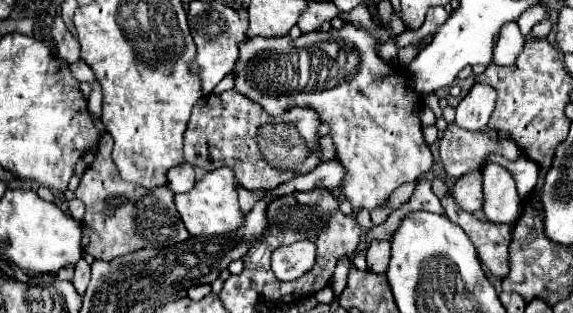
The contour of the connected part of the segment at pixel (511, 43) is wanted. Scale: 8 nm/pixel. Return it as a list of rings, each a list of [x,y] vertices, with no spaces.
[[[506,23],[500,31],[500,37],[494,47],[492,65],[512,65],[518,57],[518,53],[524,47],[524,35],[520,33],[516,23]]]

